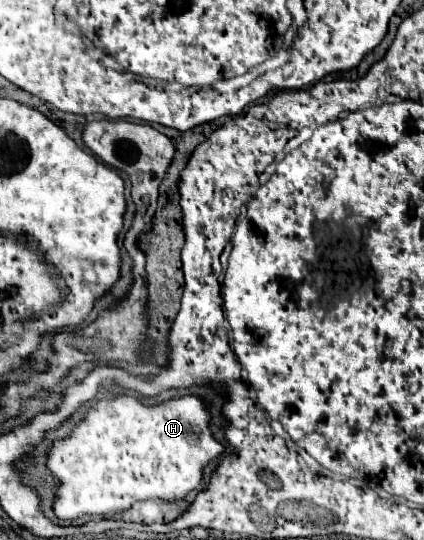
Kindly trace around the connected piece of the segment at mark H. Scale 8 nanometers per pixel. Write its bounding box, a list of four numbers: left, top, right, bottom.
[47,395,223,519]

